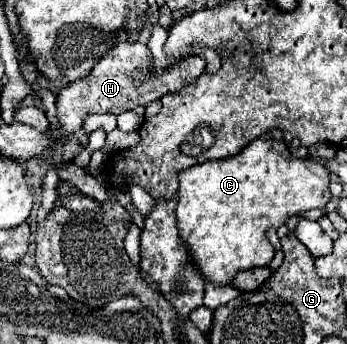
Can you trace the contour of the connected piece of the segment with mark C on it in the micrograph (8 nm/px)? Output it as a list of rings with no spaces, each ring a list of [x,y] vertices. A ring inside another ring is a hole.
[[[268,138],[252,140],[236,156],[212,160],[180,170],[178,182],[180,182],[176,196],[178,234],[186,244],[192,264],[200,270],[206,282],[212,282],[216,286],[228,286],[230,280],[242,270],[270,264],[274,256],[274,248],[266,238],[266,230],[270,226],[278,228],[286,224],[290,216],[306,212],[310,208],[324,208],[330,202],[330,190],[328,190],[330,178],[326,176],[326,168],[322,168],[314,160],[300,160],[290,156],[288,146],[284,142],[268,140]]]

